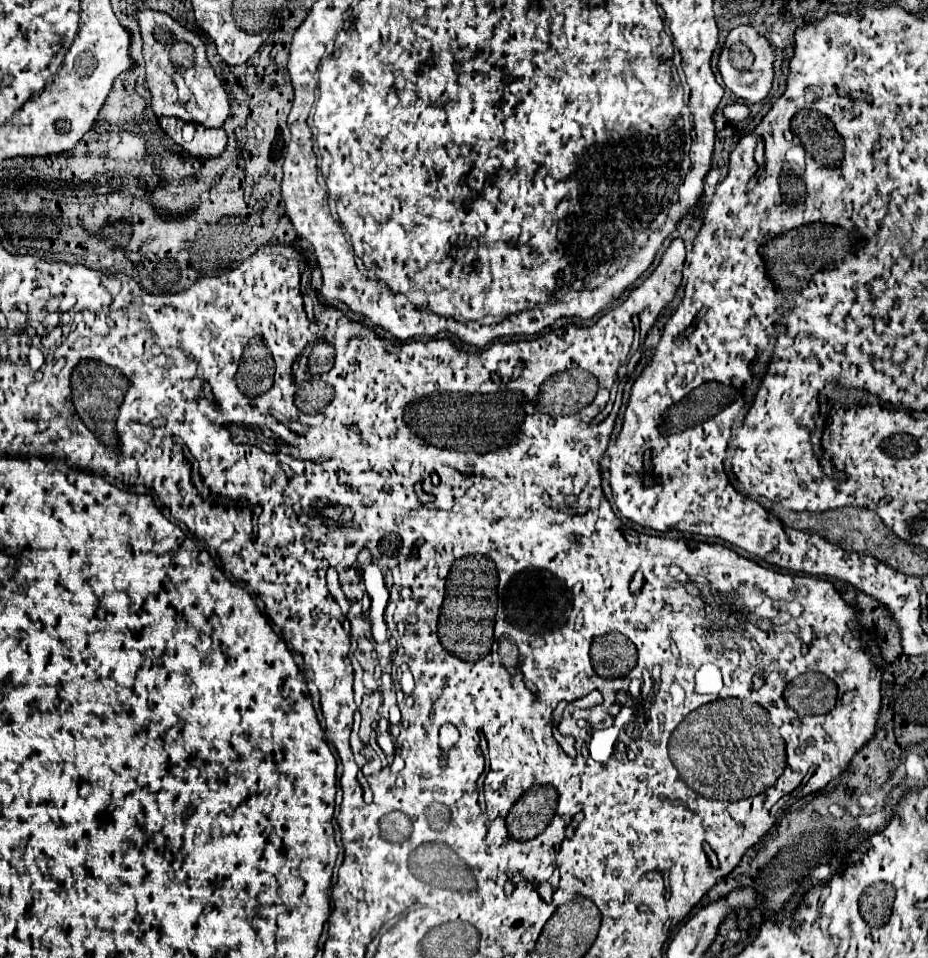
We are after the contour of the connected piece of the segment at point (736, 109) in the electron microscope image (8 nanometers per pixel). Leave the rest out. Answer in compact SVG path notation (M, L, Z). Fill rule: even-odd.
M734 102L723 109L723 115L729 120L745 121L749 117L749 107L745 104Z

